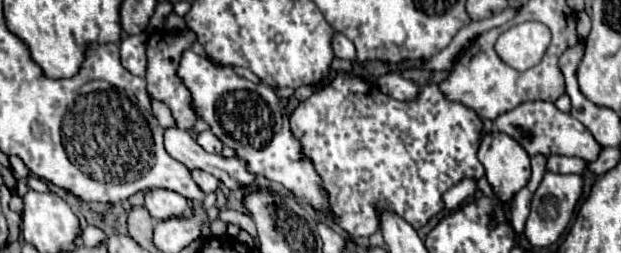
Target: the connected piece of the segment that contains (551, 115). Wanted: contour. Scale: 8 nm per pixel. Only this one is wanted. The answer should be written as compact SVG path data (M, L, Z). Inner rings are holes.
M543 100L523 102L523 104L515 106L513 110L499 114L495 118L495 128L497 128L497 132L503 132L503 134L511 136L513 140L517 140L529 156L537 156L537 154L541 154L545 158L577 156L583 160L591 160L601 150L601 146L595 142L591 132L579 120L575 120L571 114L561 112L553 102L543 102Z

